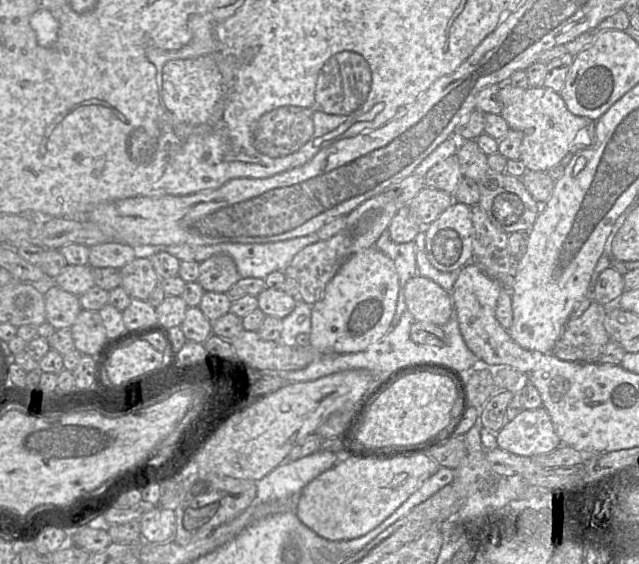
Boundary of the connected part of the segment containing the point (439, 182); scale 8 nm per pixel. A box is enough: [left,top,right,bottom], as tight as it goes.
[425,154,464,197]

